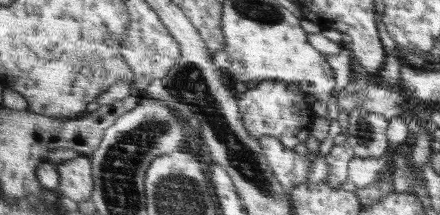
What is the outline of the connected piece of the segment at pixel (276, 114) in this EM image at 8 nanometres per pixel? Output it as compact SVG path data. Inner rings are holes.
M266 80L240 94L239 114L244 117L244 128L257 140L262 136L274 136L286 148L294 150L296 144L306 142L312 128L310 114L300 112L310 112L310 106L302 102L300 88L290 82Z

